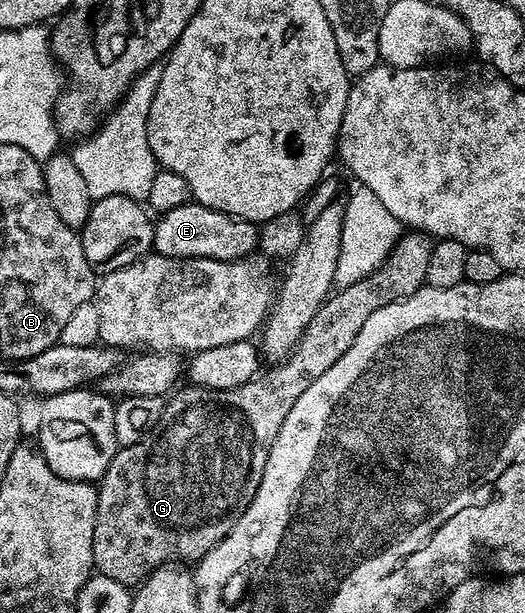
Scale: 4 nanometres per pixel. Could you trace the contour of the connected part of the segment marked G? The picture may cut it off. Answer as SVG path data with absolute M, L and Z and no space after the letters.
M407 230L382 266L368 277L335 290L327 298L316 317L308 321L308 329L304 329L302 339L294 346L289 359L271 366L267 375L259 374L236 389L186 385L183 391L175 390L165 400L158 426L136 445L119 447L97 484L98 504L92 537L92 557L97 574L112 577L112 581L120 581L134 589L158 567L186 561L182 559L200 560L225 539L252 501L280 425L284 425L284 417L288 417L300 393L348 353L352 341L356 341L356 333L364 329L364 321L368 321L376 309L412 297L412 293L426 286L428 261L432 258L434 244L435 240L426 232Z

